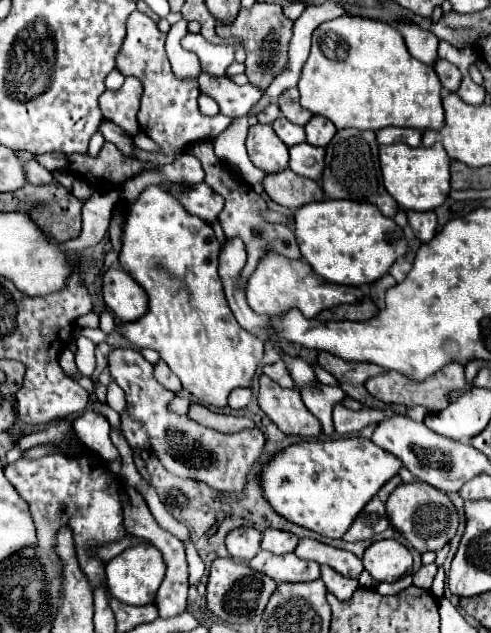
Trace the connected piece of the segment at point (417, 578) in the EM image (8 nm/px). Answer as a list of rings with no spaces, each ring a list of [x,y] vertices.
[[[429,564],[429,566],[423,566],[419,572],[413,574],[413,584],[421,590],[429,590],[431,584],[433,584],[433,578],[437,574],[437,566],[435,564]]]

